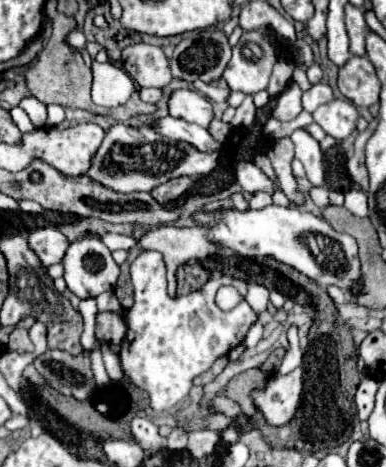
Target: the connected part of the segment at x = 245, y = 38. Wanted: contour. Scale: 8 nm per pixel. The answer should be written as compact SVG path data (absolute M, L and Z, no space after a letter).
M261 30L243 32L237 46L233 46L233 56L223 72L229 88L245 94L265 90L271 68L279 56L277 48L277 42Z

